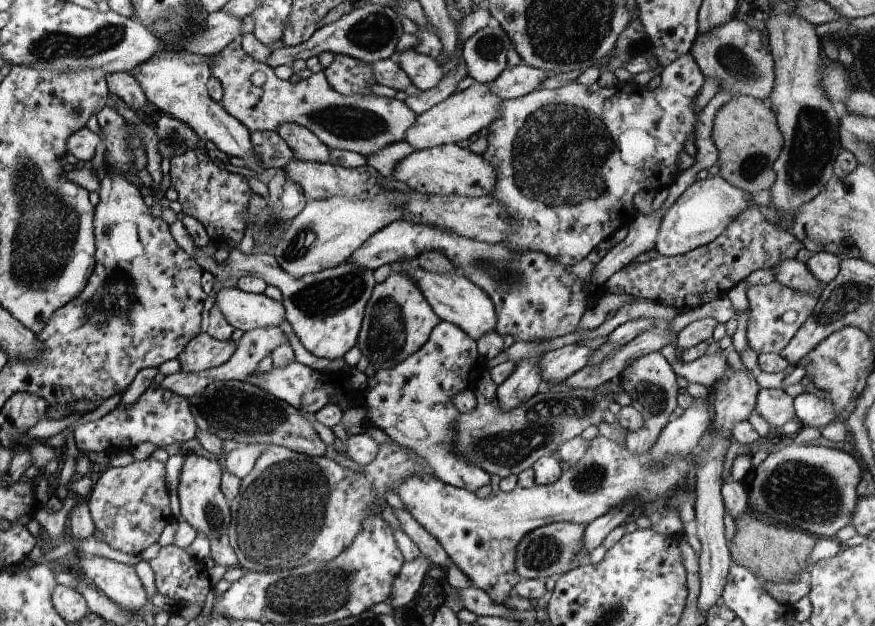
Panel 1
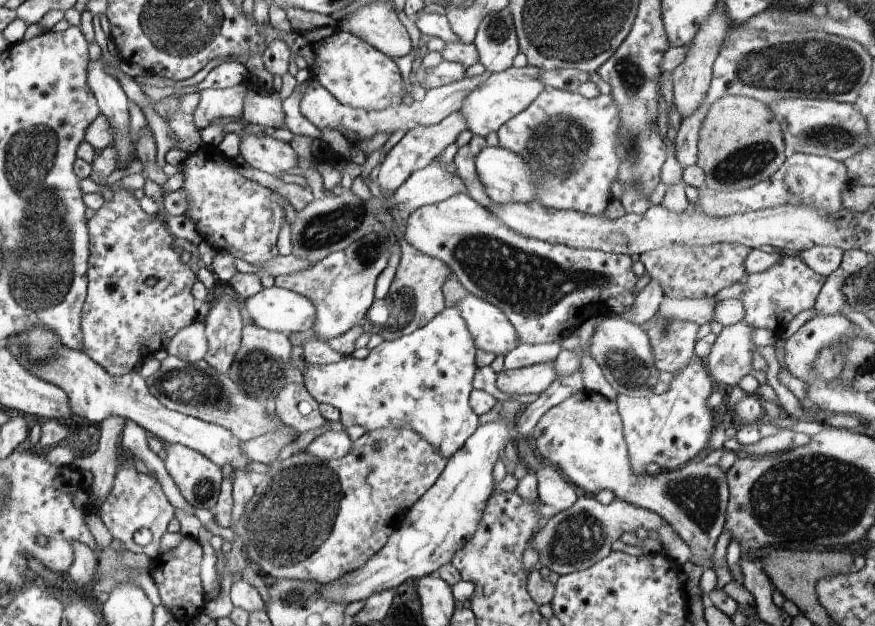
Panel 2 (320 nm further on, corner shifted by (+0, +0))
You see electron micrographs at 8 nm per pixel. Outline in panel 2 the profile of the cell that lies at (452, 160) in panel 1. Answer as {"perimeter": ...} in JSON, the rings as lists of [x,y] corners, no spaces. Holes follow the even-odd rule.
{"perimeter":[[[487,146],[474,158],[476,173],[486,194],[495,204],[528,203],[536,201],[536,182],[528,162],[516,154],[500,147]]]}

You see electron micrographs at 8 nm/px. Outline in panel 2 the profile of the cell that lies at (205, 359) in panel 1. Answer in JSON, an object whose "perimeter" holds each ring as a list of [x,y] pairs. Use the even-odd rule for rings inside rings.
{"perimeter":[[[198,321],[192,322],[190,326],[176,332],[165,352],[170,356],[182,358],[189,365],[204,360],[208,352],[205,324]]]}

